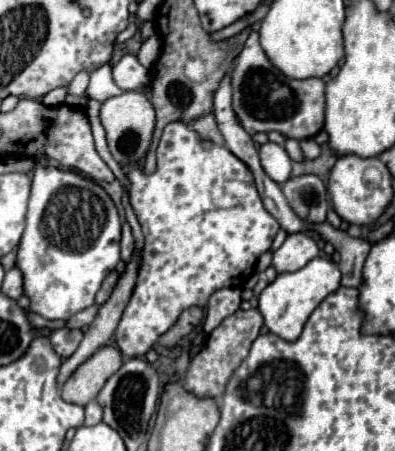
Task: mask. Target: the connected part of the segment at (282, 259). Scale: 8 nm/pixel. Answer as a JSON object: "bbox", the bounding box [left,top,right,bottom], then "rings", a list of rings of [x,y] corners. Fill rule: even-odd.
{"bbox":[272,232,318,274],"rings":[[[304,232],[288,234],[284,244],[274,252],[272,266],[278,274],[294,272],[304,268],[312,258],[318,256],[318,244]]]}

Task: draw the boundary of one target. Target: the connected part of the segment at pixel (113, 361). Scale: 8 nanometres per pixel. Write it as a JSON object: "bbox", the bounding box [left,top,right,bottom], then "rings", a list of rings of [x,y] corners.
{"bbox":[62,346,122,406],"rings":[[[114,346],[100,348],[92,358],[88,358],[62,386],[62,398],[70,404],[86,406],[96,398],[108,376],[118,372],[122,364],[122,354]]]}

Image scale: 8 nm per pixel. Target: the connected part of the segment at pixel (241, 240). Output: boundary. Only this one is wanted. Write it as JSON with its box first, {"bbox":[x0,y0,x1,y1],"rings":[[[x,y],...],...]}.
{"bbox":[116,122,280,356],"rings":[[[170,122],[164,128],[160,140],[162,144],[158,148],[158,170],[154,174],[146,174],[138,162],[122,166],[128,180],[128,200],[146,238],[142,254],[144,266],[138,272],[134,294],[116,328],[116,344],[126,356],[144,356],[158,336],[174,326],[182,310],[190,306],[204,308],[216,290],[240,286],[248,268],[256,264],[262,252],[270,250],[272,240],[280,230],[278,222],[264,208],[248,166],[240,162],[228,148],[210,140],[196,142],[198,146],[194,146],[190,152],[188,130],[188,124],[184,122]]]}

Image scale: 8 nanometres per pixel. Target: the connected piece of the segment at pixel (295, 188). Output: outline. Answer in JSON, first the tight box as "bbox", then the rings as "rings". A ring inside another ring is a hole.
{"bbox":[282,174,328,222],"rings":[[[306,174],[298,178],[290,178],[282,184],[282,192],[292,206],[292,210],[308,222],[324,222],[328,212],[326,188],[318,176]]]}

